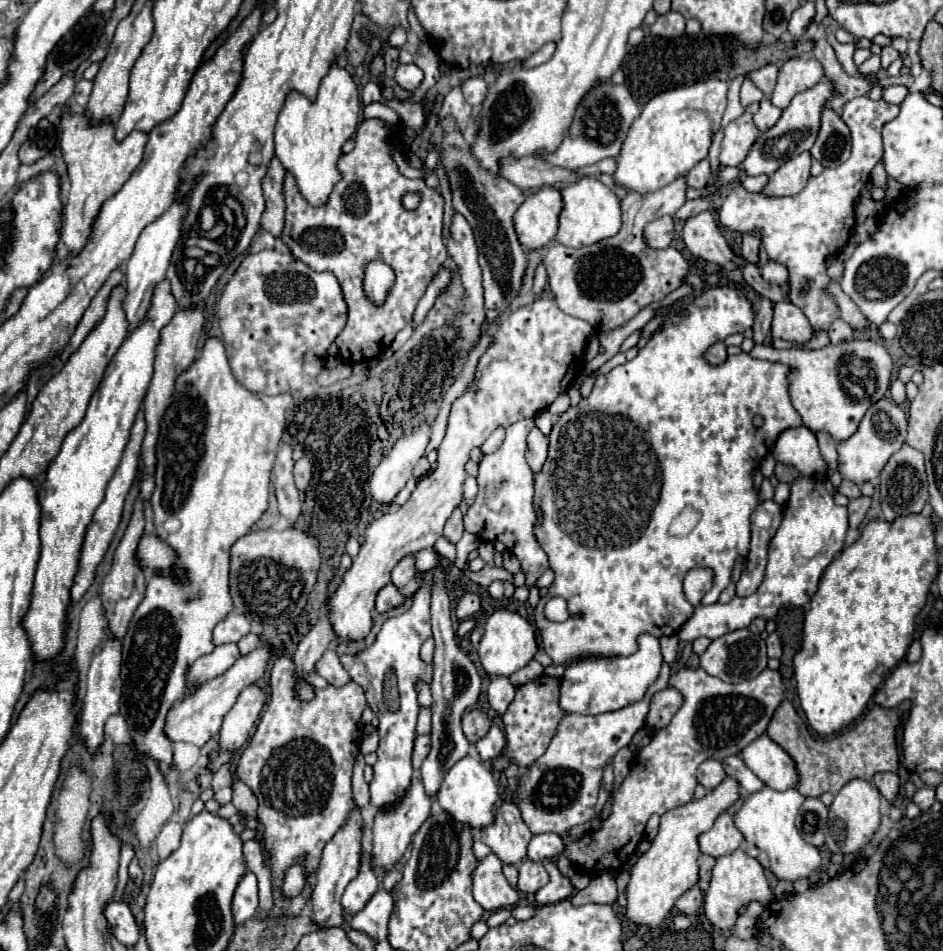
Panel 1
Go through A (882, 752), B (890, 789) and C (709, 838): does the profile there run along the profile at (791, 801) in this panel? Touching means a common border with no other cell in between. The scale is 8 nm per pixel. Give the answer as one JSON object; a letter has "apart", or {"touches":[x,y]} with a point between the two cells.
{"A":{"touches":[800,792]},"B":"apart","C":{"touches":[738,830]}}

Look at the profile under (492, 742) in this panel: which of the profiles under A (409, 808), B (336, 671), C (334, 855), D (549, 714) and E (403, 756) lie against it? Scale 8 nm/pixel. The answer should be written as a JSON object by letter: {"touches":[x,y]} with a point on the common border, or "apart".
{"A":"apart","B":"apart","C":"apart","D":{"touches":[504,747]},"E":"apart"}

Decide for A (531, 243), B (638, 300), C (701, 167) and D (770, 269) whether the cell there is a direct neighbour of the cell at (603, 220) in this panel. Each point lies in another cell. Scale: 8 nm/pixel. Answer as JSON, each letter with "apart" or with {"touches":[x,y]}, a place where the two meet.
{"A":{"touches":[559,213]},"B":{"touches":[599,239]},"C":"apart","D":"apart"}

